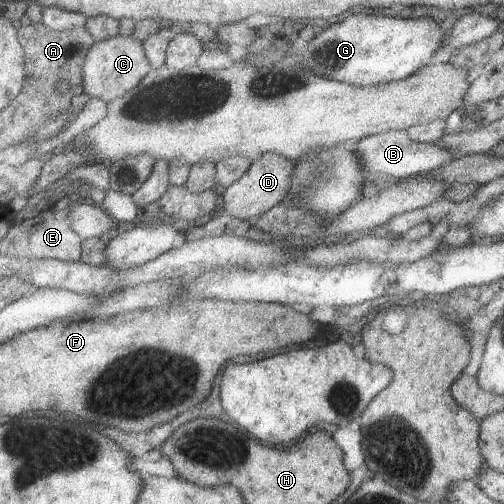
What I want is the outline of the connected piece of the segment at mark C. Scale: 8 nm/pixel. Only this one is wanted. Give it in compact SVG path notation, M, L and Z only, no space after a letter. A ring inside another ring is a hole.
M119 35L109 40L97 41L84 62L84 92L102 99L107 104L139 88L141 81L153 70L144 42Z

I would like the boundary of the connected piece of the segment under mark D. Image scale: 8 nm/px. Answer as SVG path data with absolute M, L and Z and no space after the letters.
M265 153L252 162L251 168L241 180L230 186L221 196L221 211L246 222L253 222L261 213L287 200L292 190L297 160L277 153Z

